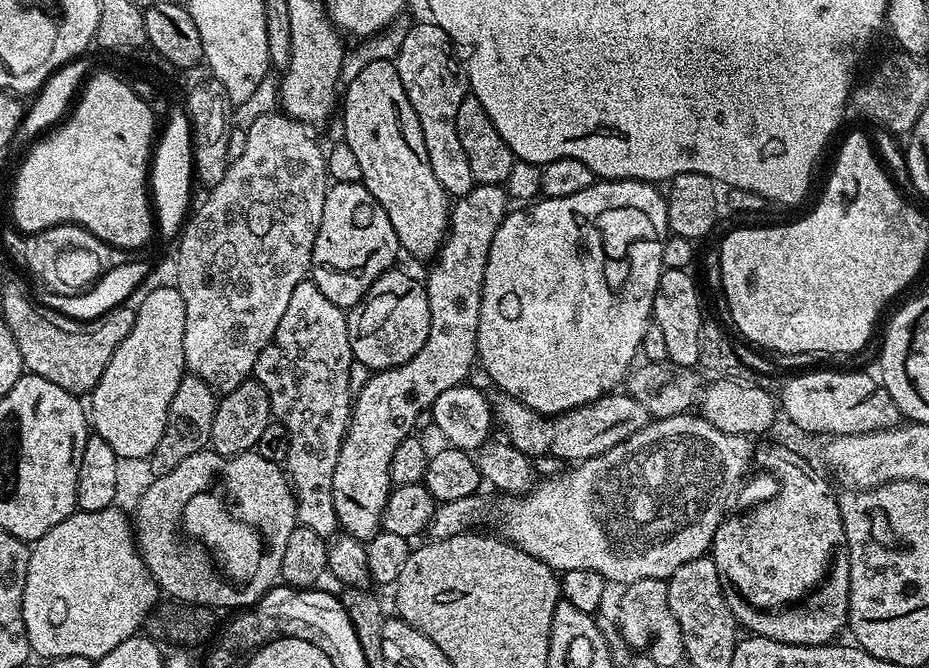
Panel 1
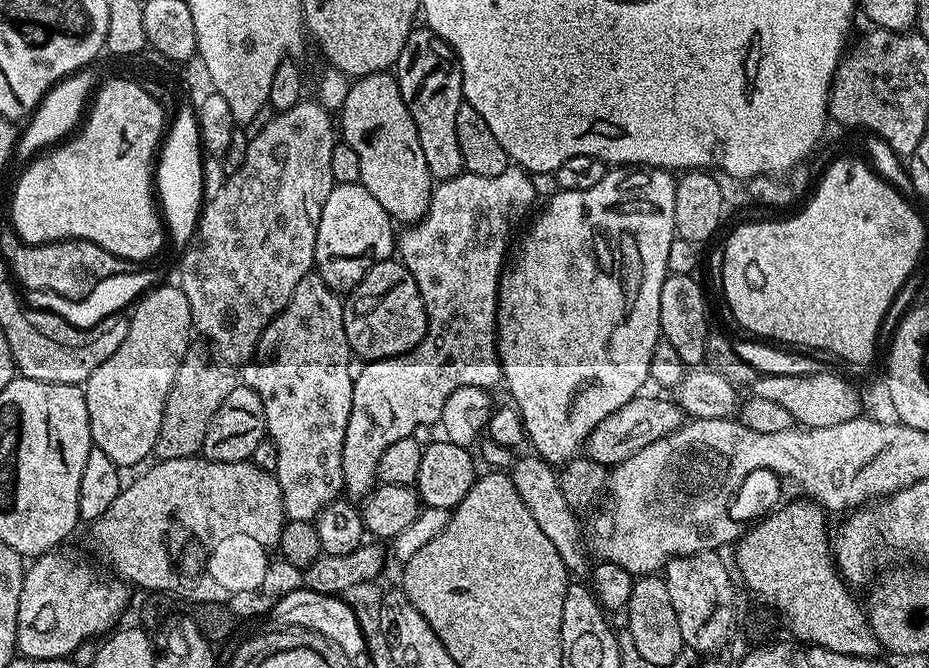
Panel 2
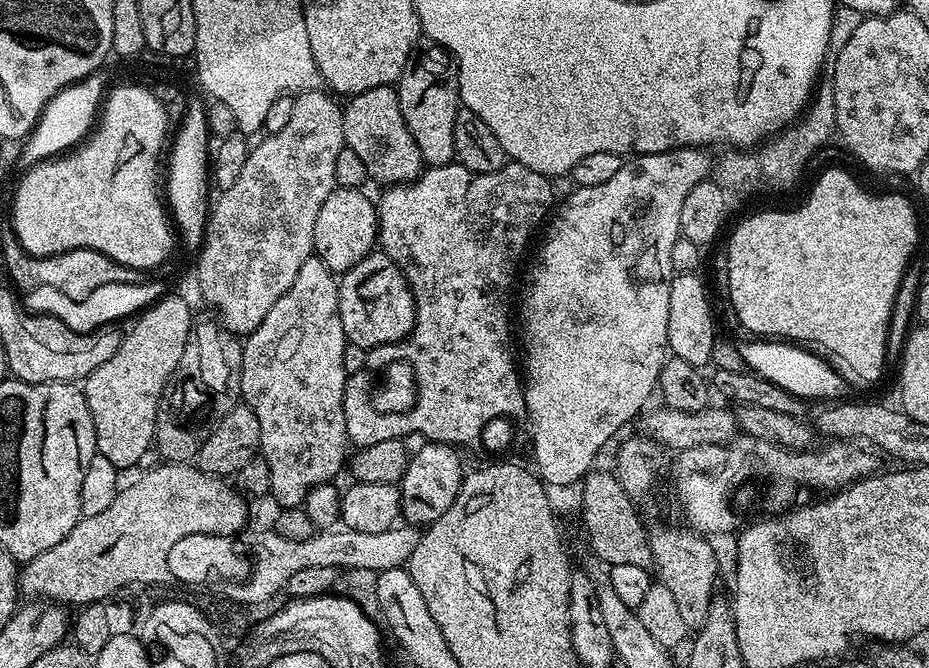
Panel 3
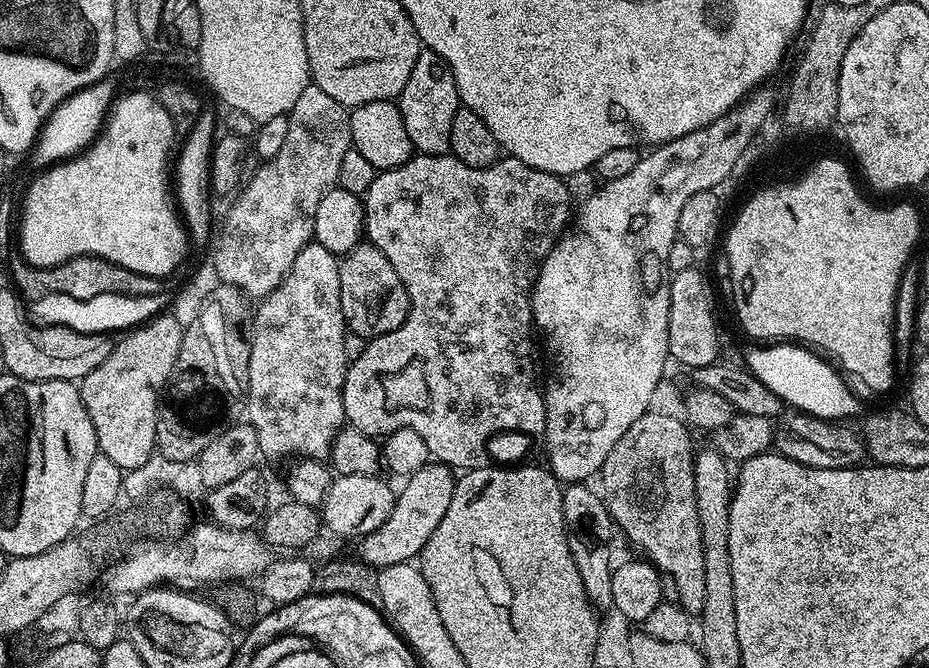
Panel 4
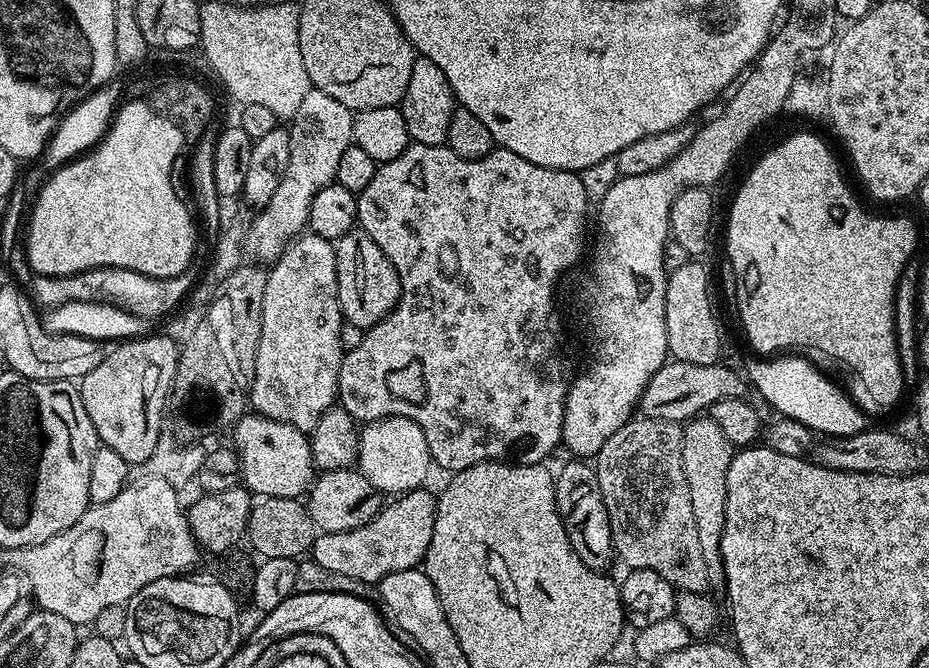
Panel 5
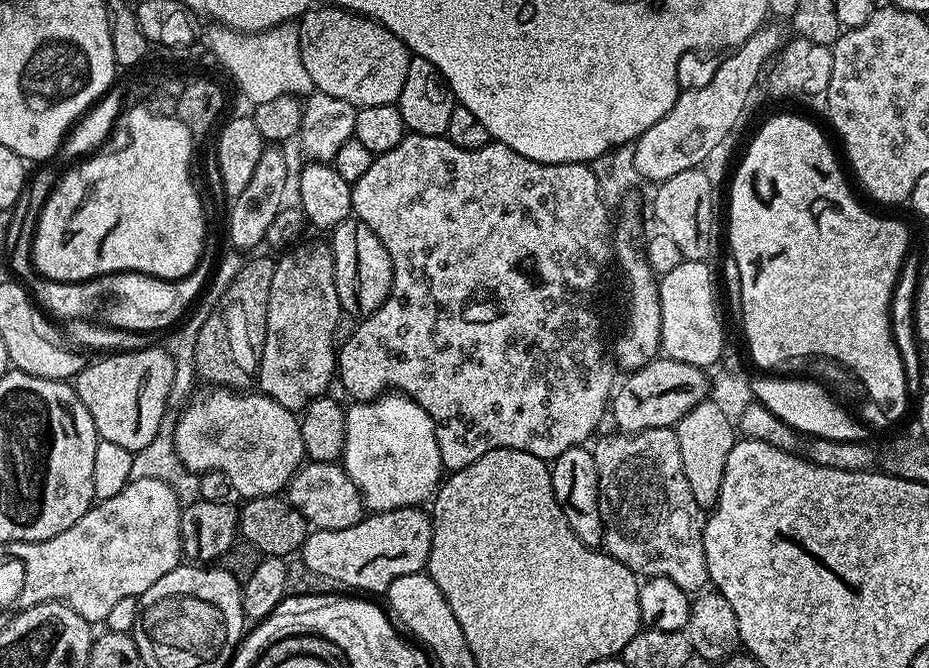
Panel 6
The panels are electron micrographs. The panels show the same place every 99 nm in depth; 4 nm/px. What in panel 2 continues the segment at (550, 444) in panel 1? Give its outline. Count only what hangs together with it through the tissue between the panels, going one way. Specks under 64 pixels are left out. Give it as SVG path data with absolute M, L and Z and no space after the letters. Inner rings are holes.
M641 394L626 402L626 406L620 406L608 418L604 418L586 439L584 450L587 457L604 467L612 468L626 458L638 454L638 450L650 446L650 442L658 442L658 438L669 436L674 430L678 430L685 420L684 411L675 399L663 400L660 396Z

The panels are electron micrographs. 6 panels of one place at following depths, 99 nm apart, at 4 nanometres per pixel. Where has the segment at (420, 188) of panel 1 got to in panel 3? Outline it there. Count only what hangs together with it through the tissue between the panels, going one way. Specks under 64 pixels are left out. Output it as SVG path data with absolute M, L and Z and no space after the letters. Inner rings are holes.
M395 87L375 88L351 97L343 105L344 142L362 163L366 165L369 177L377 180L380 186L407 184L415 180L422 171L422 161L418 142L414 142L414 134L406 126L406 118L402 118L402 106L396 97Z

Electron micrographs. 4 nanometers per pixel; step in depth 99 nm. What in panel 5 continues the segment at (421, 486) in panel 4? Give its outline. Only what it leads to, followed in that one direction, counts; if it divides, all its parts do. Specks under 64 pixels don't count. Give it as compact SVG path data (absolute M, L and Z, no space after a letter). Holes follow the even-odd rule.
M423 487L397 495L393 504L385 503L379 514L358 530L320 532L310 549L311 559L326 570L334 570L334 574L347 574L374 585L379 585L386 574L417 567L430 546L430 534L434 534L436 496L428 491Z

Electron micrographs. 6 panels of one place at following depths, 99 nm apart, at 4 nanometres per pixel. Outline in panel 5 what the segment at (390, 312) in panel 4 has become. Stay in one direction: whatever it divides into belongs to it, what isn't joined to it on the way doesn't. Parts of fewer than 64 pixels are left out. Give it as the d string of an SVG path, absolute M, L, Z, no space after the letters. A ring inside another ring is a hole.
M356 226L342 239L335 241L337 298L340 300L340 315L345 321L354 323L362 329L374 327L386 318L400 303L400 279L396 268L382 254L382 246Z

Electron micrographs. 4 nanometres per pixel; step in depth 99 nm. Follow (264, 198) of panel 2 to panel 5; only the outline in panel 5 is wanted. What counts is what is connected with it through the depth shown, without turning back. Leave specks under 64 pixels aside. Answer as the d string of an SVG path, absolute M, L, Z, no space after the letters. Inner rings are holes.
M309 87L306 98L302 98L302 106L298 106L298 114L294 114L290 121L290 162L286 162L286 174L282 174L282 182L278 184L278 190L274 190L274 198L266 202L263 208L255 213L256 216L246 228L246 252L250 257L257 256L260 260L274 262L289 243L296 239L308 228L308 215L310 214L310 202L314 202L314 194L322 190L328 184L335 181L338 174L338 161L346 146L352 144L352 118L353 112L338 98L330 98L322 90Z

